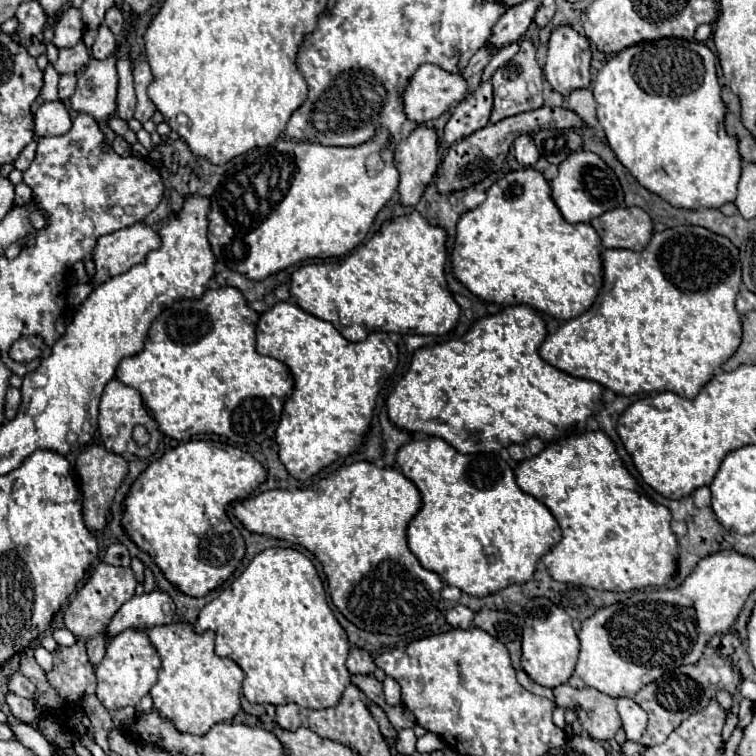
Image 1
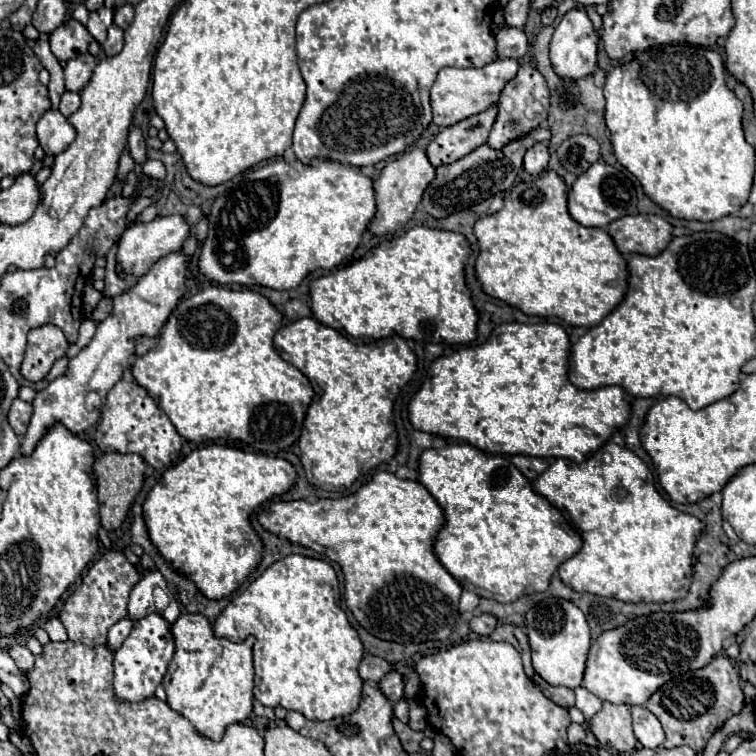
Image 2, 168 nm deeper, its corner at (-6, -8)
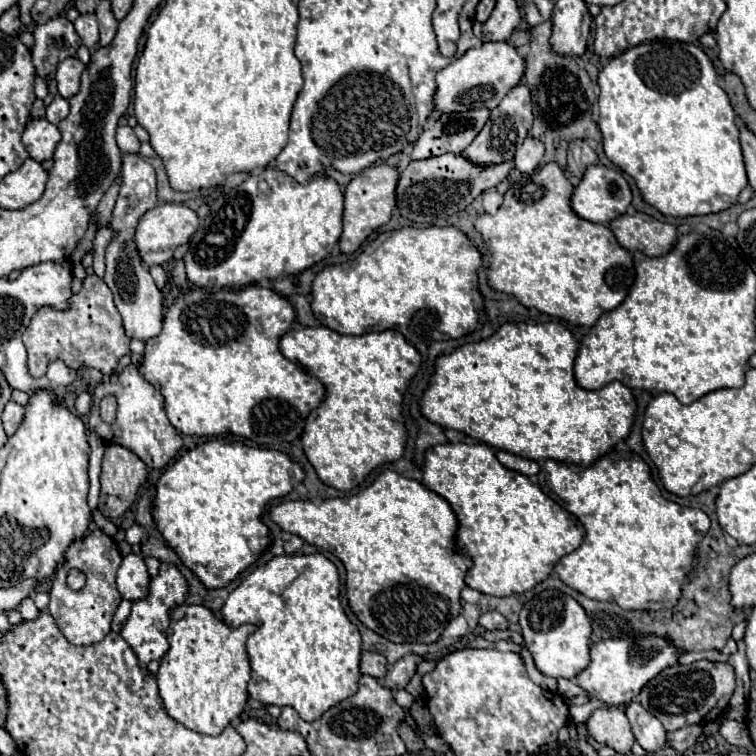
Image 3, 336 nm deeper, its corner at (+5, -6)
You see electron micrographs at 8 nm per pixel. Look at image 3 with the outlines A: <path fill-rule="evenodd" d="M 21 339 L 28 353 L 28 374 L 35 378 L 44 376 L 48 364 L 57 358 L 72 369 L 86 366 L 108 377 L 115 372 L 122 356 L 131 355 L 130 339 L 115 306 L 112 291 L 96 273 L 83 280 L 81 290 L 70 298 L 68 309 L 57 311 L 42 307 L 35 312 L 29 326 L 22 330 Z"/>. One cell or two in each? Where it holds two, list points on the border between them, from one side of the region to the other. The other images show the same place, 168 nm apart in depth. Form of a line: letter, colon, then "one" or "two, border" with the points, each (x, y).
A: one

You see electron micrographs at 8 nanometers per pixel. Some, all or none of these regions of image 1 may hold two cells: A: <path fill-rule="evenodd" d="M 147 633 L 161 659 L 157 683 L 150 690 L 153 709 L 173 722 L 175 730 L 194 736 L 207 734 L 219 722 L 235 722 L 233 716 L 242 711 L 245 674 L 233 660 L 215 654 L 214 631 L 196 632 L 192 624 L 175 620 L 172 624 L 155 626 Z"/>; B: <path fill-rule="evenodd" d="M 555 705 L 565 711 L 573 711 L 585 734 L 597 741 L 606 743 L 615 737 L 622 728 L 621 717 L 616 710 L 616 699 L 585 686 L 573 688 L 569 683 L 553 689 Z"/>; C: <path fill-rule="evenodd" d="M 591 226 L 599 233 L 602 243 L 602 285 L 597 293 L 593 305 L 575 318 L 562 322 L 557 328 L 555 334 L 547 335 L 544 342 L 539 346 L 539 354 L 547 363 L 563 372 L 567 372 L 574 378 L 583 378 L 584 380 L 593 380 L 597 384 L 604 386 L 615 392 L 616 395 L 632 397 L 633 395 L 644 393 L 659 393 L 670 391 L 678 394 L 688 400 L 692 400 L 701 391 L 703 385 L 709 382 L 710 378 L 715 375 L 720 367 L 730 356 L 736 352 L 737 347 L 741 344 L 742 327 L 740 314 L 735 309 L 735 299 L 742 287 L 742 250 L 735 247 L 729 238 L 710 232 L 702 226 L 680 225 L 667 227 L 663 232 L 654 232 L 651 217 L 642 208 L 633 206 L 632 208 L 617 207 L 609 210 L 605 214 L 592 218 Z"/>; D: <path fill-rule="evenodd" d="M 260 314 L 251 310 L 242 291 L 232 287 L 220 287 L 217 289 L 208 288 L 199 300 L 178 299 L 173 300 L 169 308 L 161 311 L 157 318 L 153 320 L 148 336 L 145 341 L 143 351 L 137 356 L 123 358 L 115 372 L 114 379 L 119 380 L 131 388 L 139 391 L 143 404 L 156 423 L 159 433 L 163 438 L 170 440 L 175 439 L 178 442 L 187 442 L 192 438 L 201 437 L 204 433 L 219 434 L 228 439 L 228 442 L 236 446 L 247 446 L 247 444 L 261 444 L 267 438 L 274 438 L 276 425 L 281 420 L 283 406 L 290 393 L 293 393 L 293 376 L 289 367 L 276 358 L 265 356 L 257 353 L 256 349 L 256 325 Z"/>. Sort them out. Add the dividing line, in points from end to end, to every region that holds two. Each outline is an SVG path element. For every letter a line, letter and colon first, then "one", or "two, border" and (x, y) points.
A: one
B: one
C: two, border (654, 232), (640, 250), (603, 248)
D: one

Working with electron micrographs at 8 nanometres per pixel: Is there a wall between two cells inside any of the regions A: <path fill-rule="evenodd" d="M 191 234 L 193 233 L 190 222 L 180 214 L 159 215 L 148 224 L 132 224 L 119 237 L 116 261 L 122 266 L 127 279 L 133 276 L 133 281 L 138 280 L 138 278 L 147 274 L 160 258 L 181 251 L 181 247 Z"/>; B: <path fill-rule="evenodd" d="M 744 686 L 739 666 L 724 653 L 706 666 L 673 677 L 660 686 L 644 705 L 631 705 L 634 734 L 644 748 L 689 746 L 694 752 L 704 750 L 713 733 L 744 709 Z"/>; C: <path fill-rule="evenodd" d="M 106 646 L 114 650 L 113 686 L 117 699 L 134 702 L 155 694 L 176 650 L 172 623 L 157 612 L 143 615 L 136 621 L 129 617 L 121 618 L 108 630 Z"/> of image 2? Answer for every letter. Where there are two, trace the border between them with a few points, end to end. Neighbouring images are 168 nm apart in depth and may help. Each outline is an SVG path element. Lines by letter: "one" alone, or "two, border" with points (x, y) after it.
A: one
B: two, border (644, 704), (662, 726), (664, 732), (662, 745)
C: two, border (134, 621), (126, 638), (114, 651)

